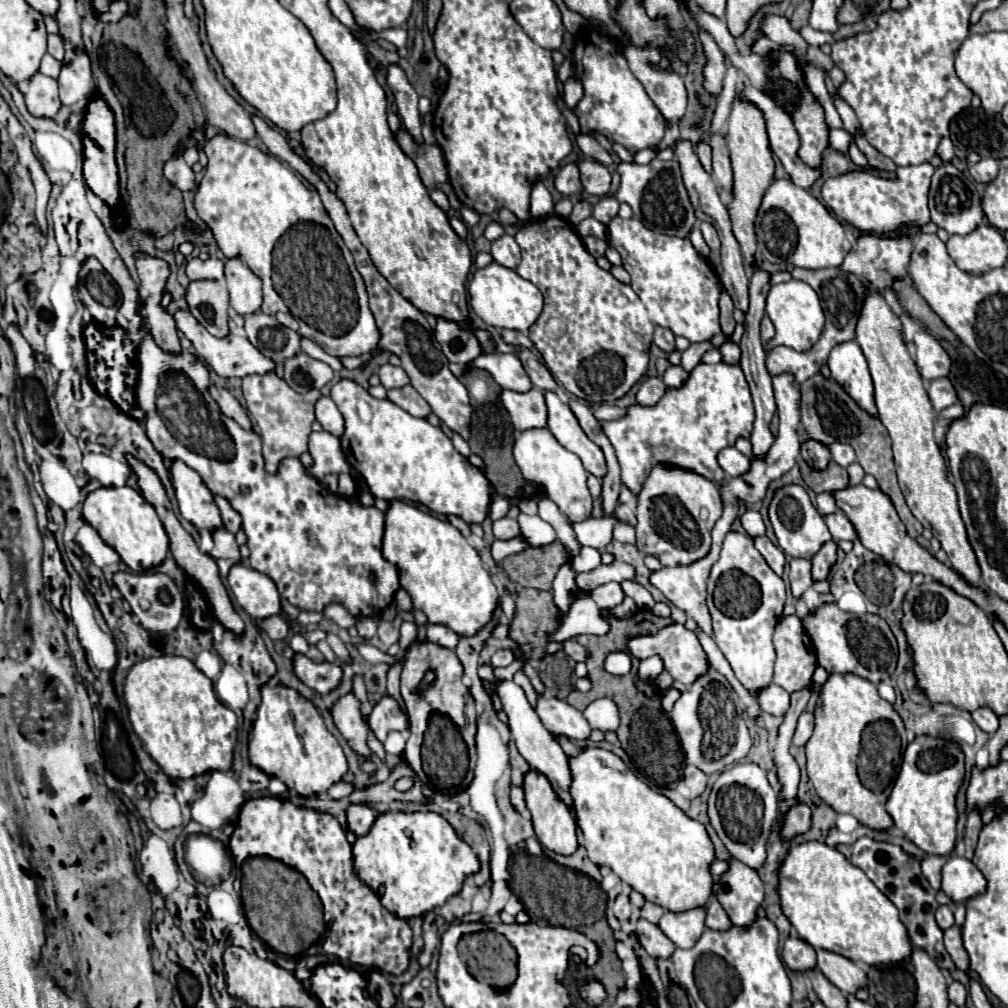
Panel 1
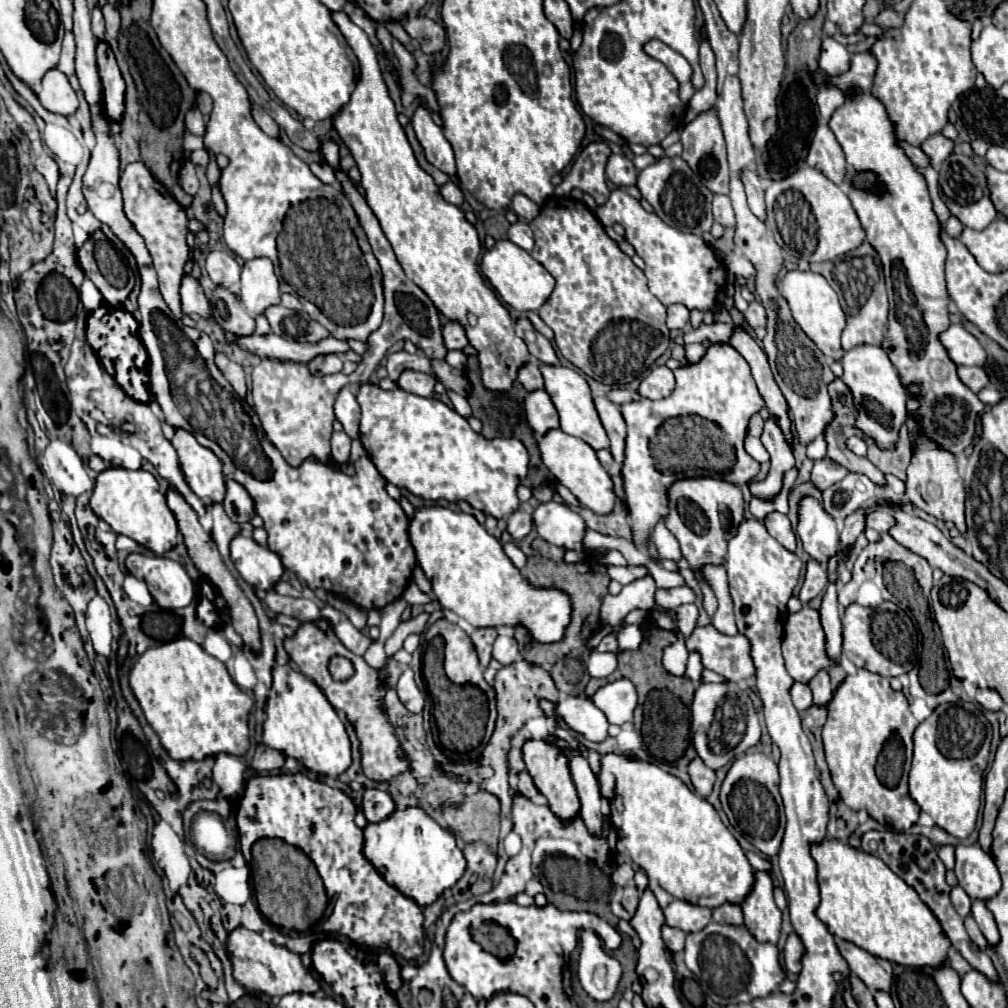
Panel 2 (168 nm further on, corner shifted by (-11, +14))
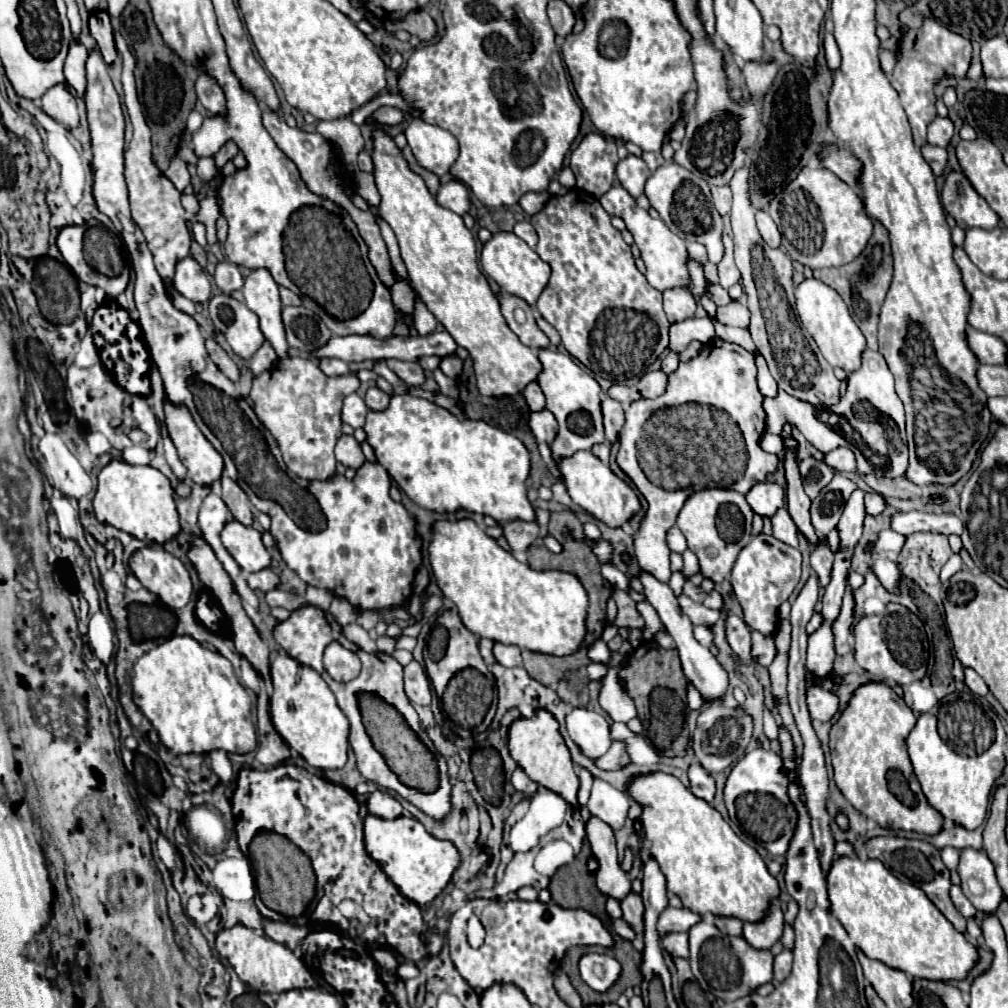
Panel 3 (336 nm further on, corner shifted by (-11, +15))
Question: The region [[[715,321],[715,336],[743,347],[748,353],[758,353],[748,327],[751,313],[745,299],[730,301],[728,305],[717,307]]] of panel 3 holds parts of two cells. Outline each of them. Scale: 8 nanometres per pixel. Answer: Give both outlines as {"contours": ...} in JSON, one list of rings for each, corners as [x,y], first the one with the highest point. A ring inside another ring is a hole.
{"contours":[[[[745,299],[730,301],[728,305],[717,307],[716,319],[720,324],[740,329],[748,329],[751,313]]],[[[715,321],[714,332],[715,336],[717,336],[719,339],[722,339],[722,341],[728,341],[729,343],[739,345],[743,347],[748,353],[758,353],[748,329],[731,327],[720,324],[720,321]]]]}

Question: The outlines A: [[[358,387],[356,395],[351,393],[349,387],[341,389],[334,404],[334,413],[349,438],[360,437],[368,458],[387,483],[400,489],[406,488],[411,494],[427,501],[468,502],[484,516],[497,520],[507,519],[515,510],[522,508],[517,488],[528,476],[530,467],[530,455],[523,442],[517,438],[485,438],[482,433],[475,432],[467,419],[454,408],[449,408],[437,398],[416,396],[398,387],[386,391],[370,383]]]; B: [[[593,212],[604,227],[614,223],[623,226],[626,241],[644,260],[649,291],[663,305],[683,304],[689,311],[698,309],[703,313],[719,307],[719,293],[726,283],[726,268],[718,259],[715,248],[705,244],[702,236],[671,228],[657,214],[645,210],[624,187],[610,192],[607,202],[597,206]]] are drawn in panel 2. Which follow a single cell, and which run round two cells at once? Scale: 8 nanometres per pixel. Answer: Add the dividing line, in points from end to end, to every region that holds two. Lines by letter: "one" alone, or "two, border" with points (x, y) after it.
A: two, border (356, 395), (355, 398), (360, 408), (360, 436)
B: one

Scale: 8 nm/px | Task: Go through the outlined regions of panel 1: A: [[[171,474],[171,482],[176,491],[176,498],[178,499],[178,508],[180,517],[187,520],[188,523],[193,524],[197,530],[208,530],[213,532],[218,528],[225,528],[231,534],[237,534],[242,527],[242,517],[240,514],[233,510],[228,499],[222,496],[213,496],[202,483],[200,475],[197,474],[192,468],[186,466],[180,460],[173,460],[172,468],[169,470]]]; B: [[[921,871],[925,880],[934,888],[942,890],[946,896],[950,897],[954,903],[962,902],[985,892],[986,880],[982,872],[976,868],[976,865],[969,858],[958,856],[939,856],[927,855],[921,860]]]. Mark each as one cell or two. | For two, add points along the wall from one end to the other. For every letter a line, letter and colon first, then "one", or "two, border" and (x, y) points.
A: two, border (214, 496), (213, 499), (219, 510), (223, 526)
B: two, border (947, 857), (940, 870), (941, 889)

